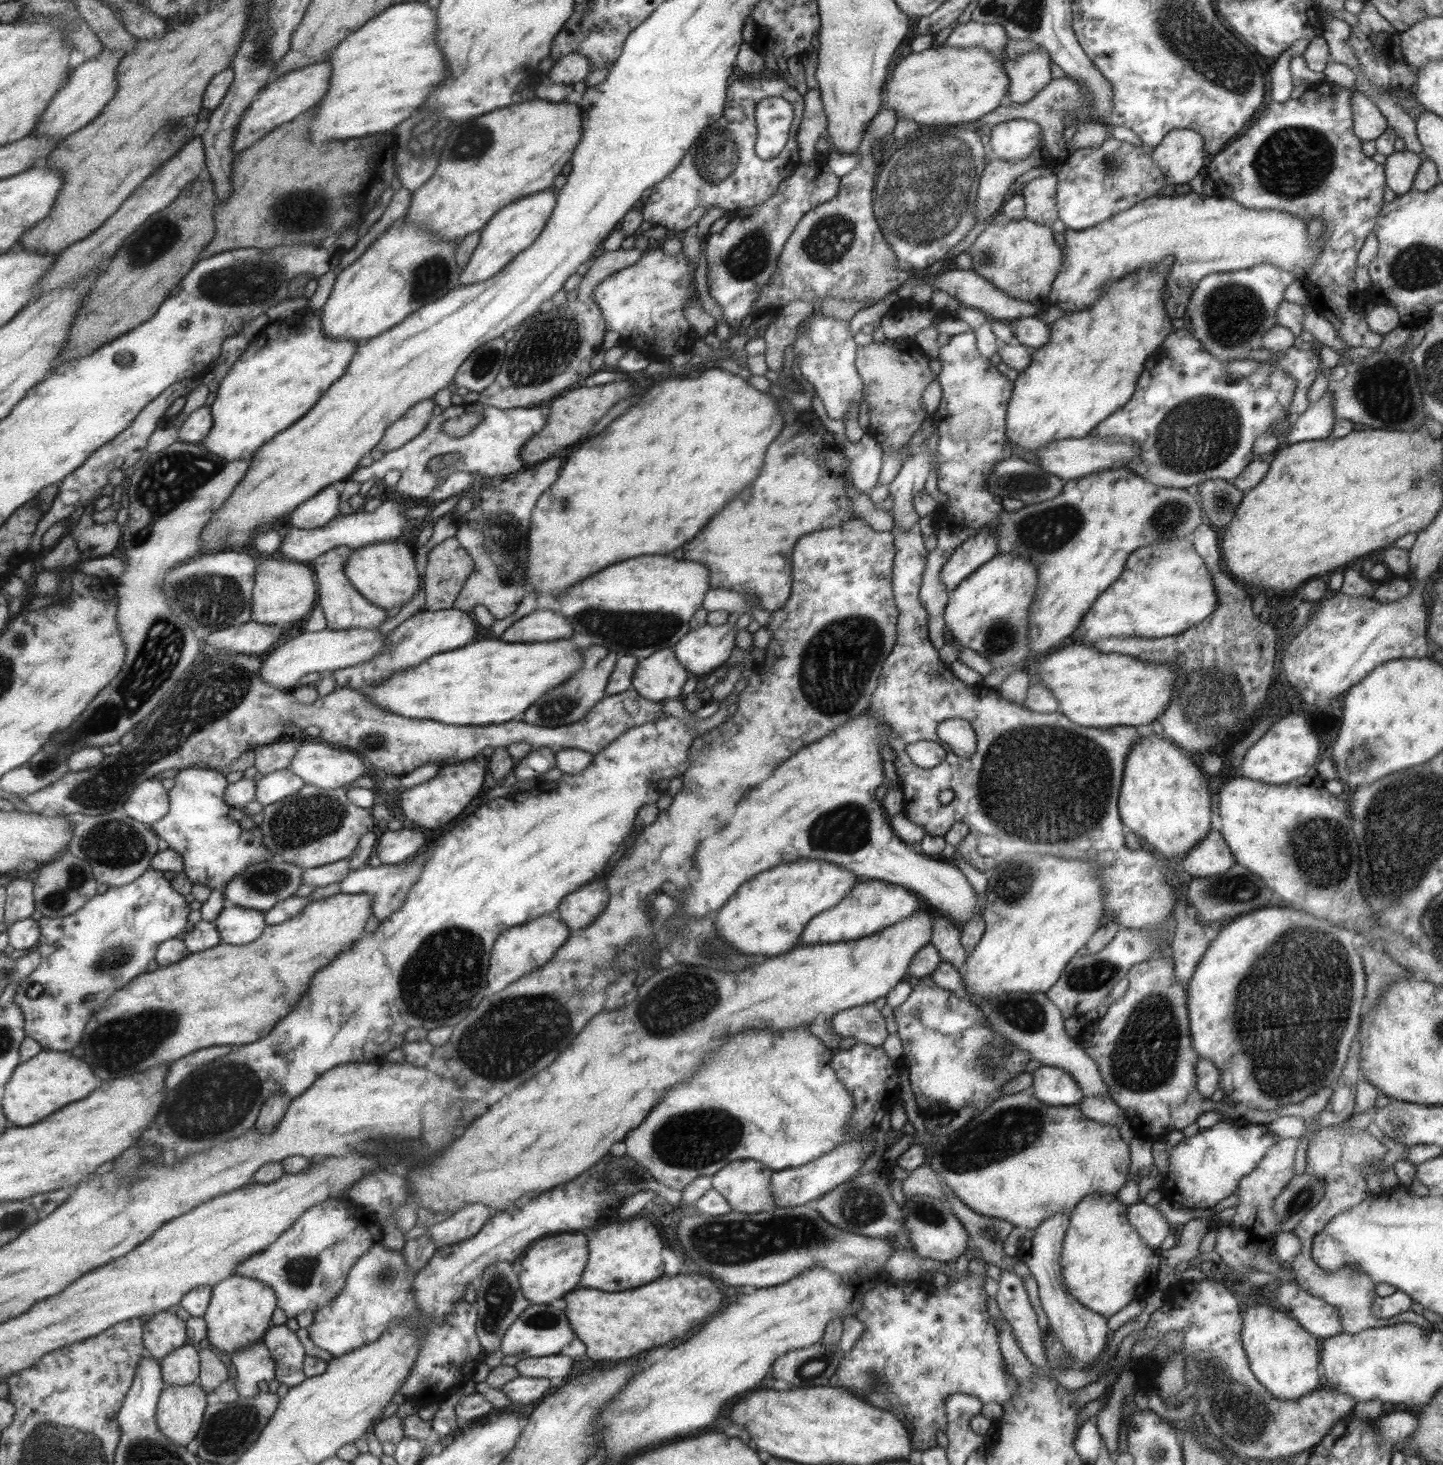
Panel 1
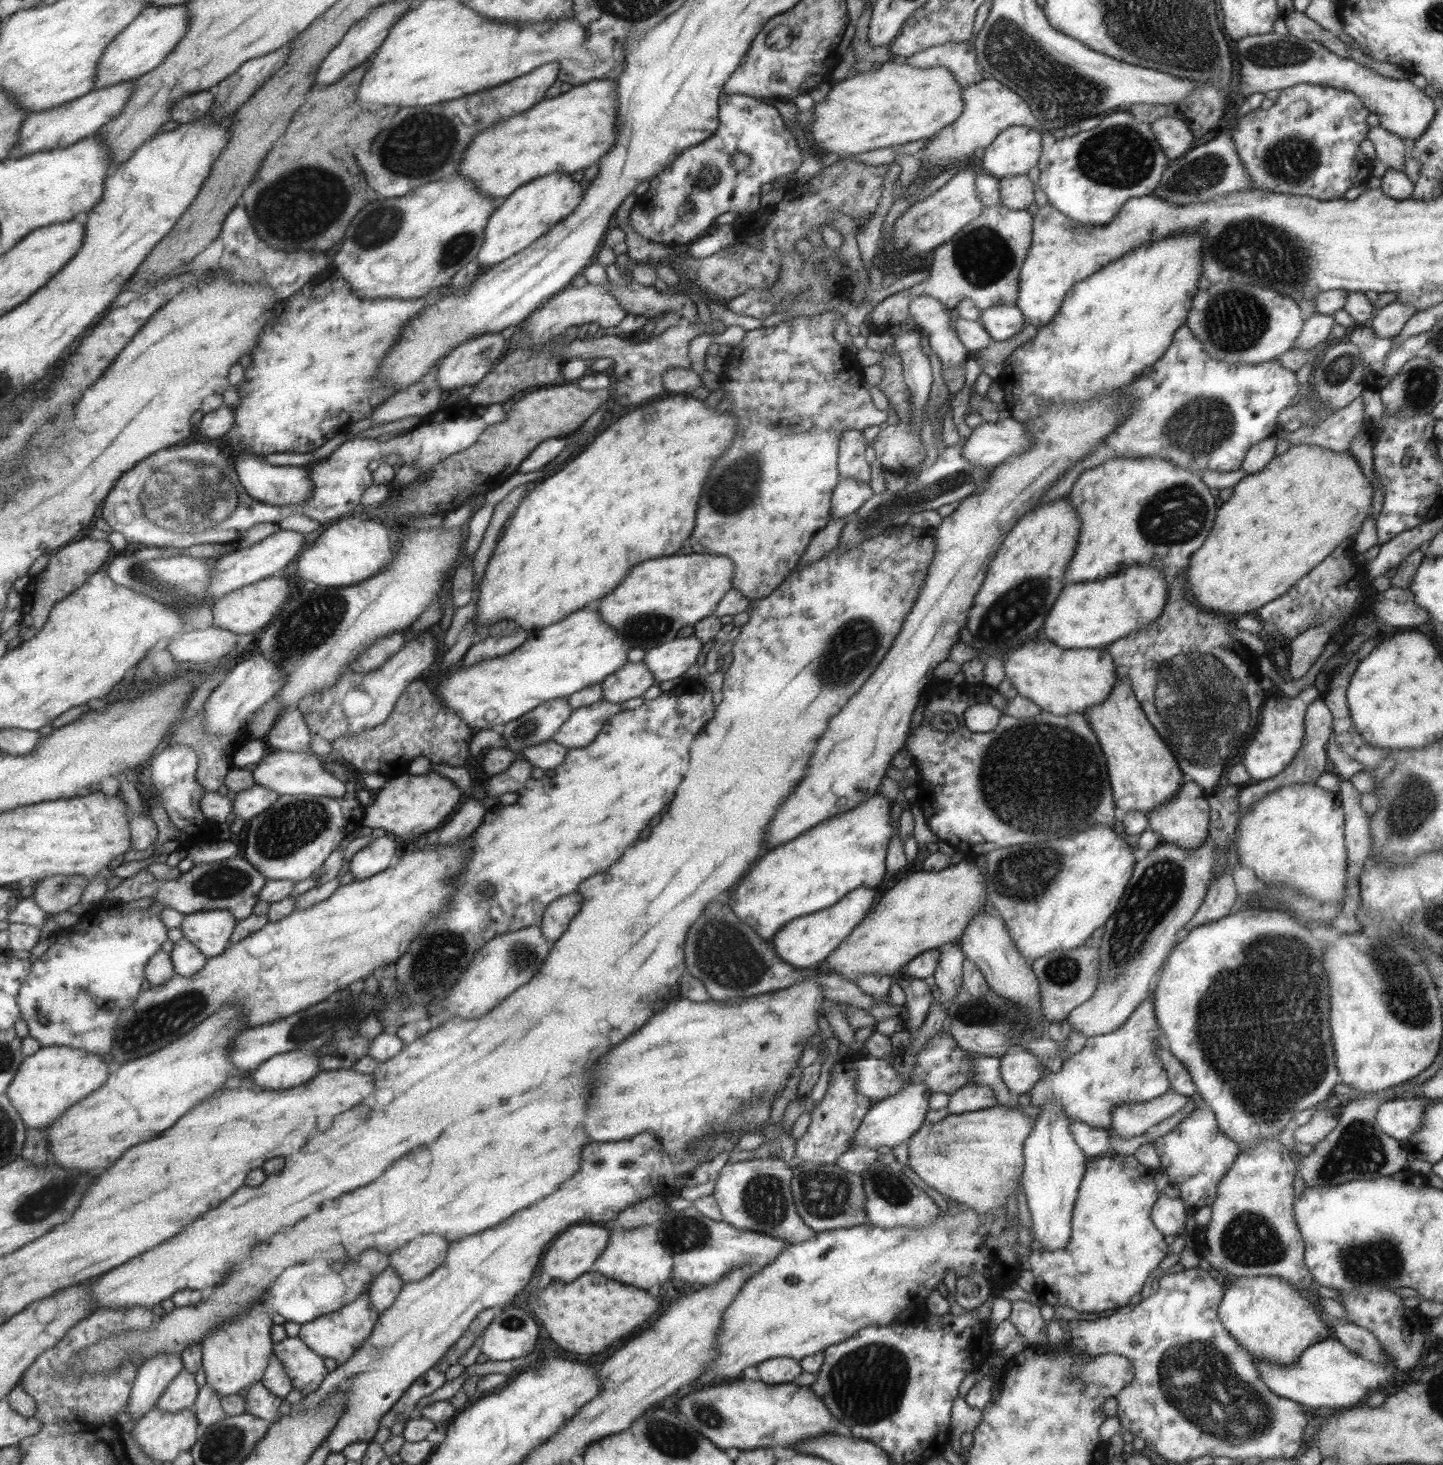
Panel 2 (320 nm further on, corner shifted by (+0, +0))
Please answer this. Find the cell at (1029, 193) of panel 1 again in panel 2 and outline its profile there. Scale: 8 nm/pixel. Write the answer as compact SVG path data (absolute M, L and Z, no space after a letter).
M1025 174L998 179L1001 204L1011 210L1023 210L1033 201L1033 186Z

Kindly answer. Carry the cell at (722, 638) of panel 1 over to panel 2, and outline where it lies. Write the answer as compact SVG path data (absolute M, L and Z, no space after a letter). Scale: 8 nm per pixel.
M695 636L673 638L667 642L655 646L645 651L642 661L648 672L652 674L657 684L663 680L671 680L672 678L683 677L685 670L696 662L697 655L701 650L702 642Z

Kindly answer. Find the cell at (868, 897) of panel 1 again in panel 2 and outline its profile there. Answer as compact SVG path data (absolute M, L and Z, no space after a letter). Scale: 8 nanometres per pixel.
M857 887L842 896L835 904L791 919L772 936L771 941L777 957L793 968L809 969L813 964L823 964L829 954L857 926L873 906L873 888Z

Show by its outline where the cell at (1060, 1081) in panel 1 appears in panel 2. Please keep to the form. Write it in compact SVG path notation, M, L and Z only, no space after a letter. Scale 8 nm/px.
M1022 1045L1007 1047L999 1057L1001 1080L1014 1097L1028 1094L1037 1080L1047 1072L1044 1060L1027 1051Z

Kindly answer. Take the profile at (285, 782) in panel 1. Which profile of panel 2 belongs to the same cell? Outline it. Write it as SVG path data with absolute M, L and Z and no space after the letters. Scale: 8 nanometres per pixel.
M257 784L247 790L241 790L233 798L231 818L241 818L243 821L248 821L269 808L278 796L279 794Z

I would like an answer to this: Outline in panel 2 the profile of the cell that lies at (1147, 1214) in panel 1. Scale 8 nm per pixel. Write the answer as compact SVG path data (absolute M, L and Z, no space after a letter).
M1161 1192L1151 1207L1150 1217L1154 1227L1163 1236L1182 1234L1185 1219L1190 1217L1186 1202L1179 1196L1169 1197Z

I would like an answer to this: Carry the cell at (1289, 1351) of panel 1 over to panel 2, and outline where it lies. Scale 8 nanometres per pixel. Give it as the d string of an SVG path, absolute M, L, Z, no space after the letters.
M1265 1275L1236 1277L1224 1290L1216 1311L1223 1328L1239 1343L1239 1346L1242 1346L1255 1359L1278 1365L1292 1365L1305 1348L1329 1338L1328 1323L1325 1324L1321 1320L1315 1305L1300 1296L1297 1289L1281 1277Z

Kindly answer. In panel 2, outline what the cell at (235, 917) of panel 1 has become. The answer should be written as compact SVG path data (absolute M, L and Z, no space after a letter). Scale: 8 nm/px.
M225 909L197 911L183 915L182 938L188 940L205 957L215 957L227 948L235 917Z

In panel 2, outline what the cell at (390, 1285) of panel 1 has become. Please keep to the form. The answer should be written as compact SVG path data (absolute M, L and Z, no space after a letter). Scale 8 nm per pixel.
M368 1290L362 1292L353 1302L327 1315L321 1315L311 1322L300 1324L298 1337L315 1354L323 1358L333 1358L336 1364L343 1364L371 1334L378 1319L378 1312L370 1305Z

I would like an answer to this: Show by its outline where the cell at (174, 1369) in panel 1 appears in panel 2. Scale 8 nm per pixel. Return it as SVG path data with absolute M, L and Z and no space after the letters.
M182 1368L157 1399L156 1408L171 1414L192 1408L197 1391L194 1375Z

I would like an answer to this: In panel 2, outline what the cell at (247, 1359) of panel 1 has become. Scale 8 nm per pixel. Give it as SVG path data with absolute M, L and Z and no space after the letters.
M262 1381L254 1382L249 1386L249 1391L245 1395L244 1403L247 1414L252 1414L261 1420L274 1420L278 1416L278 1408L281 1398L271 1394Z

